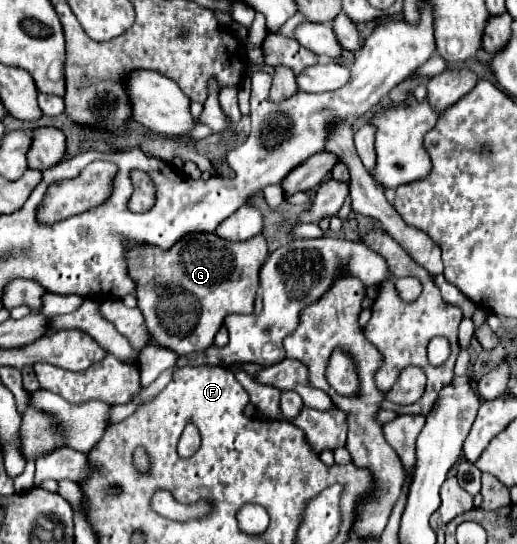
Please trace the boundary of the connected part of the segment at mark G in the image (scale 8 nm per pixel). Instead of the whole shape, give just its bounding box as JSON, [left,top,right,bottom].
[130,235,268,355]

